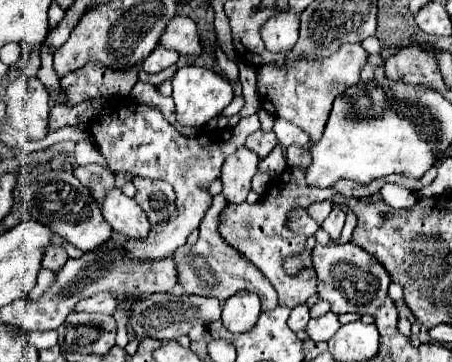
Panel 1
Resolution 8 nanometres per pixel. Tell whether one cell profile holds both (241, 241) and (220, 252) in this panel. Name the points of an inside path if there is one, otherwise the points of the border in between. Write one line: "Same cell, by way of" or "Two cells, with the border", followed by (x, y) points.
Two cells, with the border (227, 202), (218, 219), (218, 233), (220, 237), (231, 248), (241, 253), (256, 269), (259, 269), (260, 273), (267, 280), (270, 280), (273, 286)

